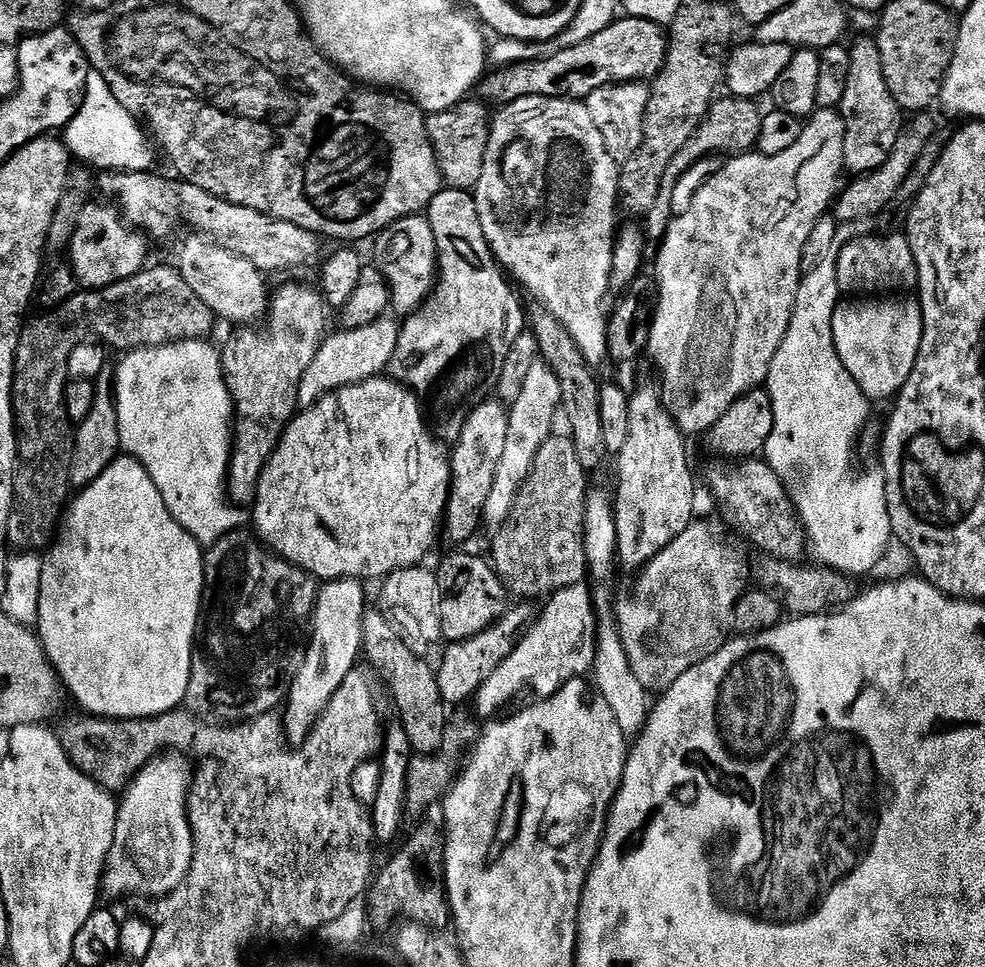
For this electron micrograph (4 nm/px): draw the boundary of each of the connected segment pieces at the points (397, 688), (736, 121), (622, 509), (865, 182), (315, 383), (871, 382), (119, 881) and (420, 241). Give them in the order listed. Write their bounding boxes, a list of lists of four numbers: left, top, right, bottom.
[[362,610,450,757],[646,95,764,242],[614,384,696,557],[834,114,934,225],[299,315,401,408],[832,298,924,401],[102,754,196,900],[374,214,438,318]]

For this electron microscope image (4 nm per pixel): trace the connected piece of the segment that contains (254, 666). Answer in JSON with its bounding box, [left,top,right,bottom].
[187,534,318,722]

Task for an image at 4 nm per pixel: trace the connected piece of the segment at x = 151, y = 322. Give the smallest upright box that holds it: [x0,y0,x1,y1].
[8,264,218,554]

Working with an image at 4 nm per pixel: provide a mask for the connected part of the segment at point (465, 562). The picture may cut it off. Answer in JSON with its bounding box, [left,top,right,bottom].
[442,556,510,642]

